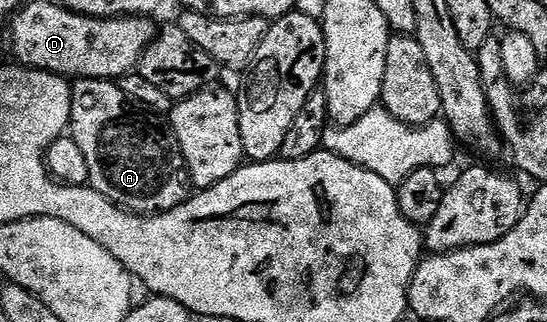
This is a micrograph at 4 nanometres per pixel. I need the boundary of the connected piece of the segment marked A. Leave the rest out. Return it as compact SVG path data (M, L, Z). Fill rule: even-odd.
M75 79L70 96L72 113L68 135L76 141L76 145L80 145L84 161L88 161L89 186L133 215L159 215L162 211L171 211L186 202L192 191L190 174L186 171L178 139L163 116L139 109L128 97L124 97L117 82L108 79Z

